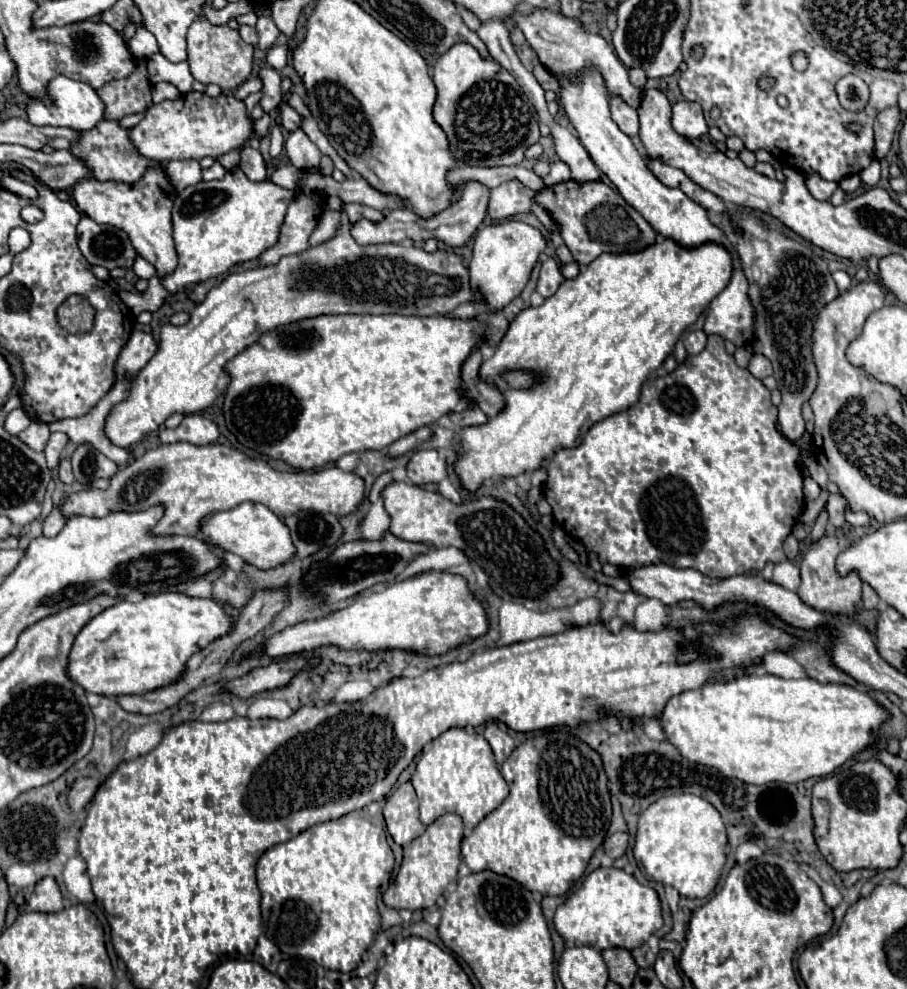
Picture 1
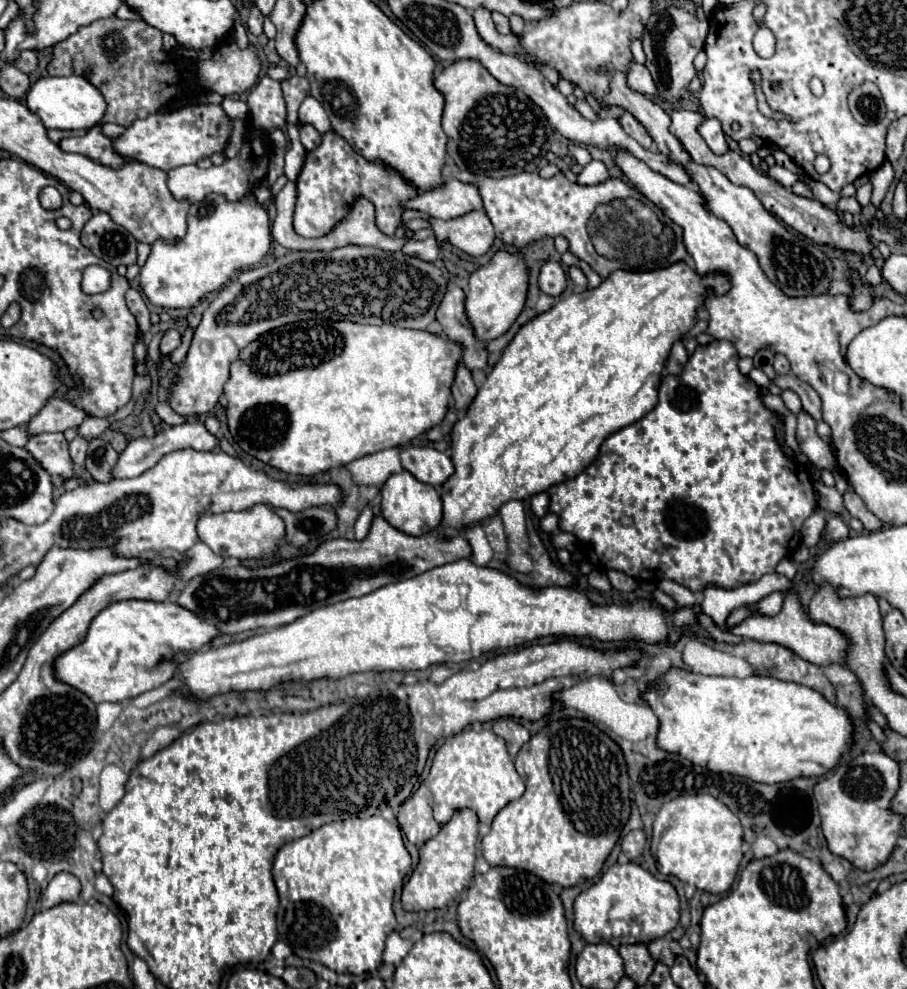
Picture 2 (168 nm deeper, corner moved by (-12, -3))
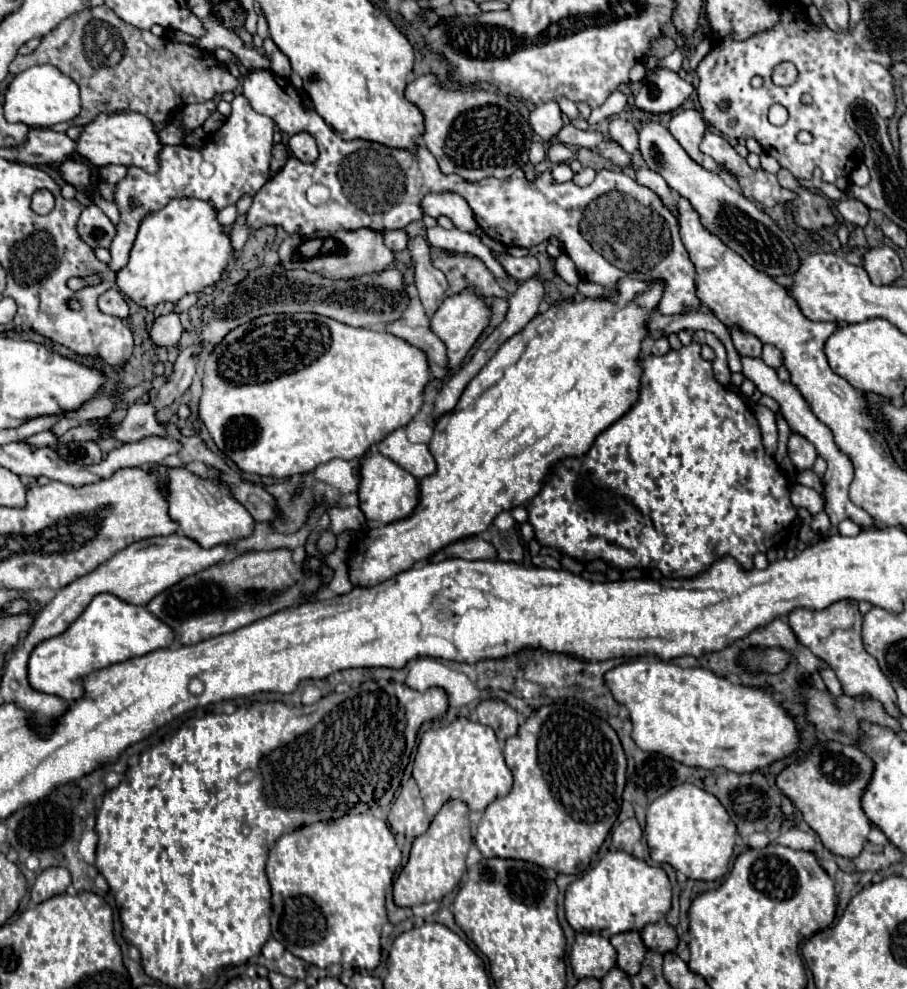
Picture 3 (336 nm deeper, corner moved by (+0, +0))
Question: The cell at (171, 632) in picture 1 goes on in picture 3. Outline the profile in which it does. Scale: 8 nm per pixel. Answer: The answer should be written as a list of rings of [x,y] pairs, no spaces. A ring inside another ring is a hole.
[[[98,594],[62,634],[34,646],[28,660],[28,682],[38,692],[72,702],[82,696],[82,678],[88,672],[168,648],[174,638],[172,628],[156,620],[144,606],[122,602],[112,594]]]

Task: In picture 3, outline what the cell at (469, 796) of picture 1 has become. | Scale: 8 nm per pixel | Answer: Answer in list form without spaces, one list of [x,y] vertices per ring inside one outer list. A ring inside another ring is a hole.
[[[464,716],[422,734],[412,776],[424,798],[428,818],[434,818],[448,800],[462,800],[472,812],[484,810],[492,800],[506,796],[512,788],[512,772],[504,762],[494,730]]]

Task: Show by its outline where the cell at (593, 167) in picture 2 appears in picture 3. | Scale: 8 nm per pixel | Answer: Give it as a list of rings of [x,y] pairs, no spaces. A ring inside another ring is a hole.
[[[582,168],[578,174],[574,174],[572,182],[574,182],[576,186],[588,186],[588,184],[594,180],[594,176],[596,176],[596,172],[594,172],[592,168]]]

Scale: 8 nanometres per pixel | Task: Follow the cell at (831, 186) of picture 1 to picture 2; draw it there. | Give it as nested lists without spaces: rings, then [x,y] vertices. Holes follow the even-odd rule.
[[[842,197],[838,203],[836,203],[836,209],[838,211],[850,211],[850,213],[860,213],[860,203],[854,199],[854,197]]]

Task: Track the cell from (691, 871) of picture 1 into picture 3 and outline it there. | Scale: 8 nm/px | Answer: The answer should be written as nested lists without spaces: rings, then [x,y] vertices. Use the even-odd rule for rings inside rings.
[[[686,782],[658,796],[648,806],[644,832],[654,862],[670,864],[694,880],[718,880],[728,872],[736,826],[720,800],[694,784]]]

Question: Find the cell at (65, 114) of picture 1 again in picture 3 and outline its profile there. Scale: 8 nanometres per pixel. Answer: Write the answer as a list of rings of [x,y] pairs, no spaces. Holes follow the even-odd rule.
[[[50,64],[32,66],[12,78],[4,94],[4,114],[8,122],[22,122],[26,126],[54,126],[76,118],[80,112],[78,88],[68,76]]]

